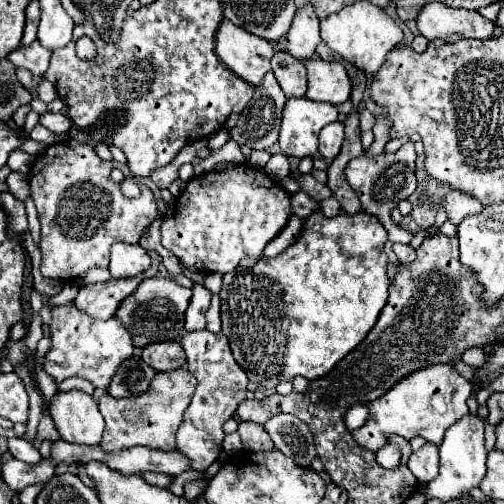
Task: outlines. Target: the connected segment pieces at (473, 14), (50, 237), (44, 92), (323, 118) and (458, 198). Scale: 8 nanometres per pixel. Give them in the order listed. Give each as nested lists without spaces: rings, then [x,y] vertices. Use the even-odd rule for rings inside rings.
[[[428,3],[418,15],[420,35],[434,41],[454,43],[458,39],[490,39],[494,21],[482,17],[478,11],[452,9],[440,3]]]
[[[62,141],[50,145],[42,155],[38,155],[30,169],[30,195],[38,209],[38,219],[42,223],[42,267],[40,273],[48,279],[72,281],[86,275],[94,267],[108,267],[108,255],[114,241],[140,241],[144,229],[156,217],[154,193],[142,183],[140,195],[134,199],[124,197],[120,185],[110,181],[112,161],[100,159],[90,145],[80,145],[76,141]]]
[[[43,80],[38,85],[37,95],[46,104],[49,104],[58,97],[54,85],[48,80]]]
[[[288,99],[282,113],[280,149],[288,157],[314,157],[318,153],[318,133],[338,119],[338,111],[328,103],[308,99]]]
[[[450,191],[444,199],[444,209],[448,213],[448,221],[452,221],[454,225],[460,225],[466,217],[480,213],[482,205],[480,201],[476,201],[474,197],[468,197],[466,193]]]

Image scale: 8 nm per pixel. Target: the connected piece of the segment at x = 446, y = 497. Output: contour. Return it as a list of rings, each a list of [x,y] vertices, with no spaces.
[[[466,415],[456,425],[452,425],[444,441],[440,445],[440,475],[418,487],[418,493],[428,499],[440,499],[440,501],[452,501],[468,493],[470,489],[478,487],[486,473],[486,447],[484,447],[484,421],[472,415]]]

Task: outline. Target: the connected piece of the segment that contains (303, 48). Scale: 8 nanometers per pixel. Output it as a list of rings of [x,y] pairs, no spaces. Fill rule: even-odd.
[[[308,3],[304,9],[296,11],[296,17],[290,25],[290,31],[286,35],[288,45],[286,53],[290,53],[298,61],[308,61],[316,55],[316,47],[320,45],[320,25],[318,17],[314,13],[312,3]]]

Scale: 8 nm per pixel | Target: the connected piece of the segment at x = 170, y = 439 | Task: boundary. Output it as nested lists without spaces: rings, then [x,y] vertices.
[[[160,371],[152,379],[152,385],[148,387],[148,393],[142,393],[140,397],[126,397],[126,399],[114,399],[110,395],[100,397],[100,413],[104,415],[106,429],[104,439],[100,443],[104,453],[118,453],[128,447],[144,445],[150,449],[160,451],[174,451],[176,449],[176,431],[182,425],[184,411],[190,405],[190,399],[194,395],[196,379],[184,371]]]

